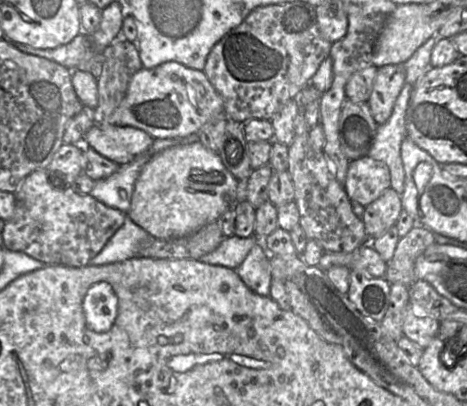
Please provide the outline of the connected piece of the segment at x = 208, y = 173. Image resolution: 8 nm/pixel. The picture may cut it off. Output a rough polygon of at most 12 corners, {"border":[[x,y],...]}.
{"border":[[200,141],[156,153],[126,215],[157,239],[234,208],[238,180]]}

